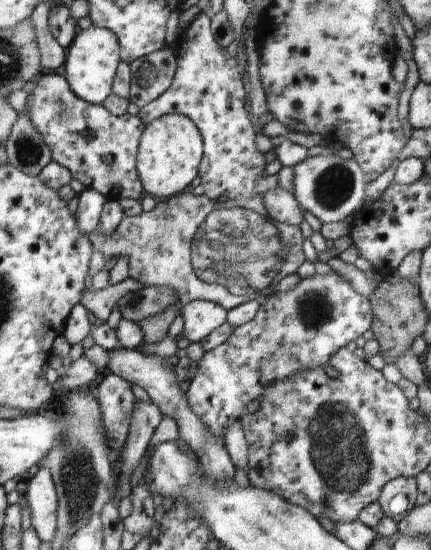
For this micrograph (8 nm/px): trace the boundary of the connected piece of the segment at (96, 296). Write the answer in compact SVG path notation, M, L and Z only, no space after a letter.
M130 277L115 285L107 286L102 290L87 287L87 289L83 289L83 297L81 297L79 303L88 312L93 313L97 320L107 322L119 298L127 295L127 293L139 291L141 287L143 287L142 283Z

